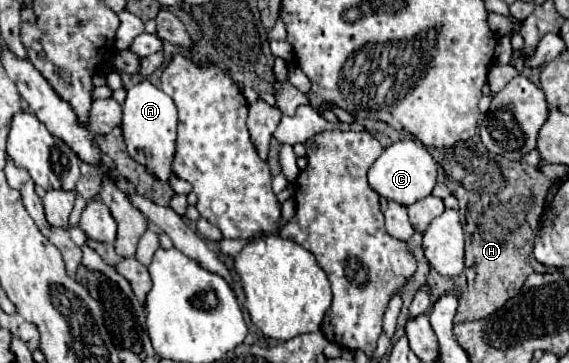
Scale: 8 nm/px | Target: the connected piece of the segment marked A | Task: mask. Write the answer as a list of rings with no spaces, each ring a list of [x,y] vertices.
[[[141,81],[127,89],[127,97],[123,101],[121,131],[131,159],[141,163],[157,179],[167,181],[177,195],[187,195],[191,191],[191,185],[185,179],[179,179],[173,171],[177,143],[177,107],[169,95],[165,95],[159,87],[151,85],[149,81]]]

